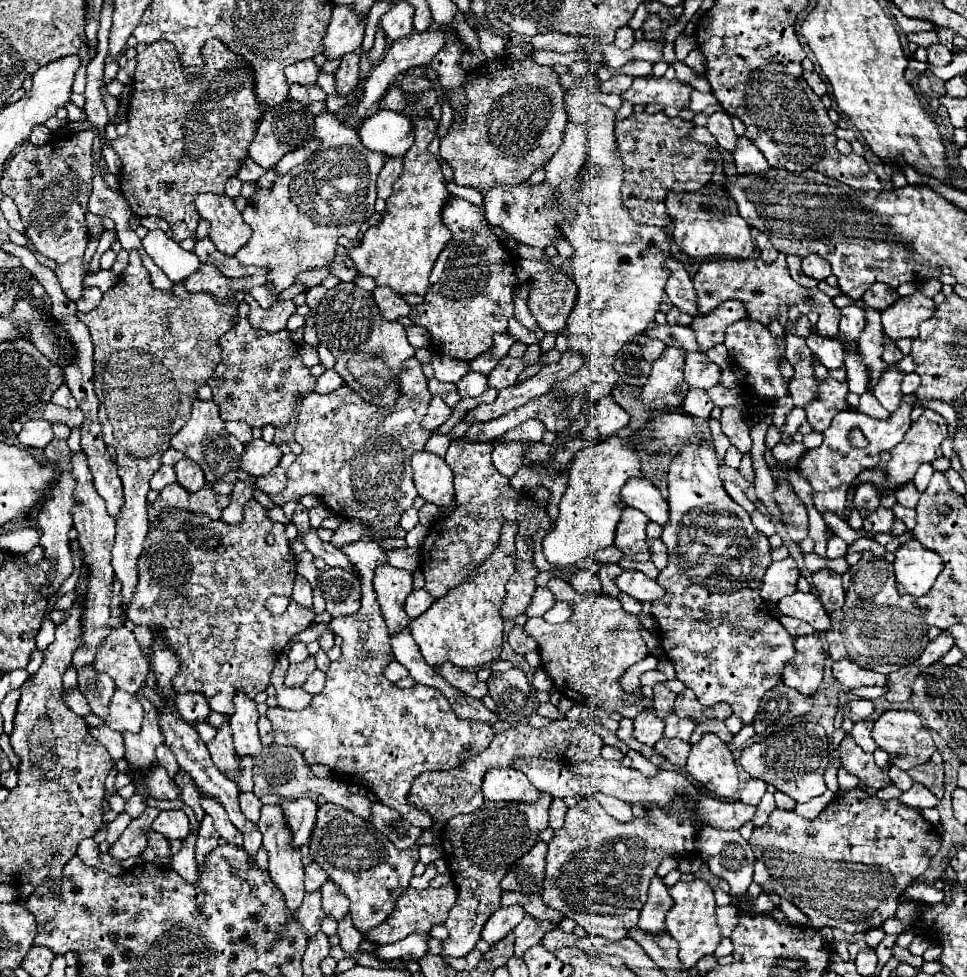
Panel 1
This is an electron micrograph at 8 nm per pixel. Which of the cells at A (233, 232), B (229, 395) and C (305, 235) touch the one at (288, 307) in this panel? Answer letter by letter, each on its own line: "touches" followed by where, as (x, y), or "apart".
A: apart
B: touches (254, 327)
C: touches (258, 303)

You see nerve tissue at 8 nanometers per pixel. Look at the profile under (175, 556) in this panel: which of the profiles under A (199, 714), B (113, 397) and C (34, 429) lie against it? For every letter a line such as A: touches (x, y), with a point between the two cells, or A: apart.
A: touches (198, 692)
B: touches (137, 566)
C: apart

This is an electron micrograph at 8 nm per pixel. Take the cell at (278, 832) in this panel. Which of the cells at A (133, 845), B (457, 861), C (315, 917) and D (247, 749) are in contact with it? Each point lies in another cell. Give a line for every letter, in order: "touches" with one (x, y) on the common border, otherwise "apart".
A: apart
B: apart
C: touches (300, 903)
D: apart

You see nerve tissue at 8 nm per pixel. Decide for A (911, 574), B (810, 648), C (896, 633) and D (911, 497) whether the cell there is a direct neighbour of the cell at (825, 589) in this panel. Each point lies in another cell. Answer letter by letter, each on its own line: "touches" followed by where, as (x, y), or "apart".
A: apart
B: apart
C: touches (841, 606)
D: apart

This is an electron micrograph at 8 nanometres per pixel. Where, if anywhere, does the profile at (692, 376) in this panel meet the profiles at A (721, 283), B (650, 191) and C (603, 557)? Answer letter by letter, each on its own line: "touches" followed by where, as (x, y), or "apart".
A: apart
B: apart
C: apart

